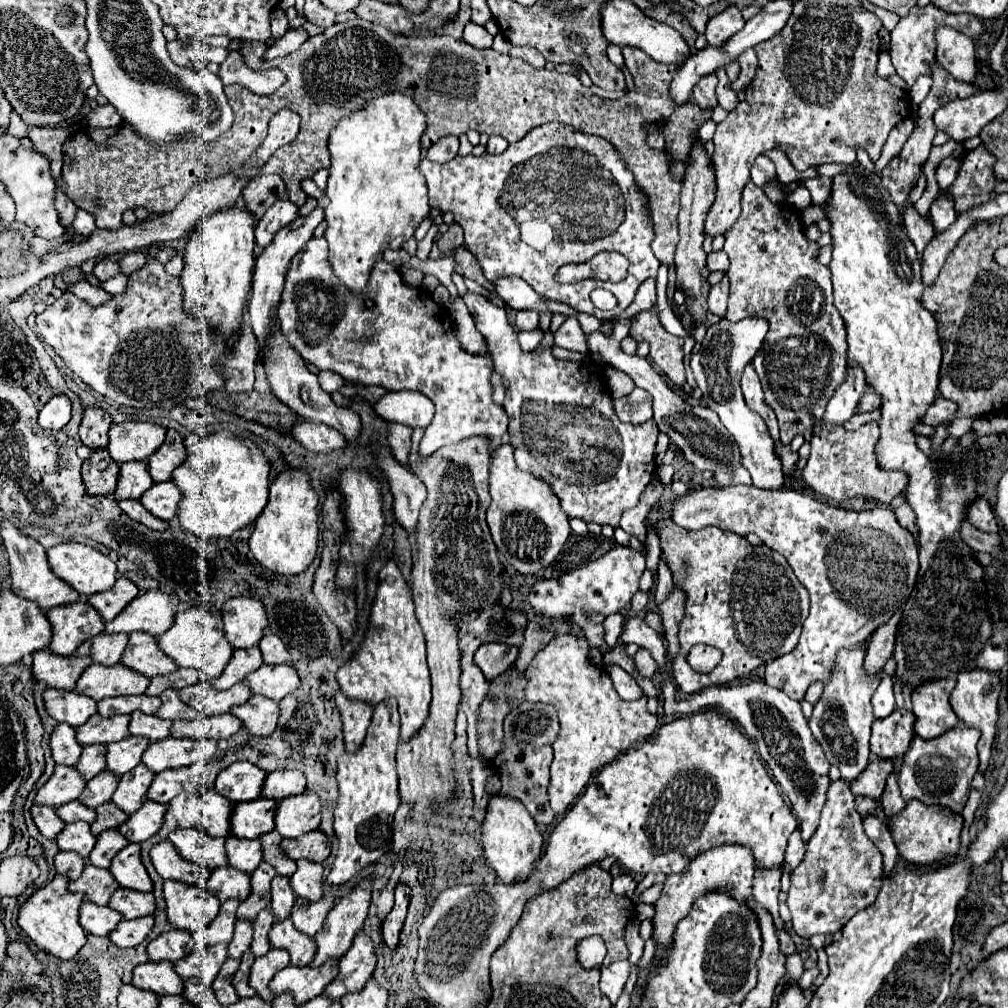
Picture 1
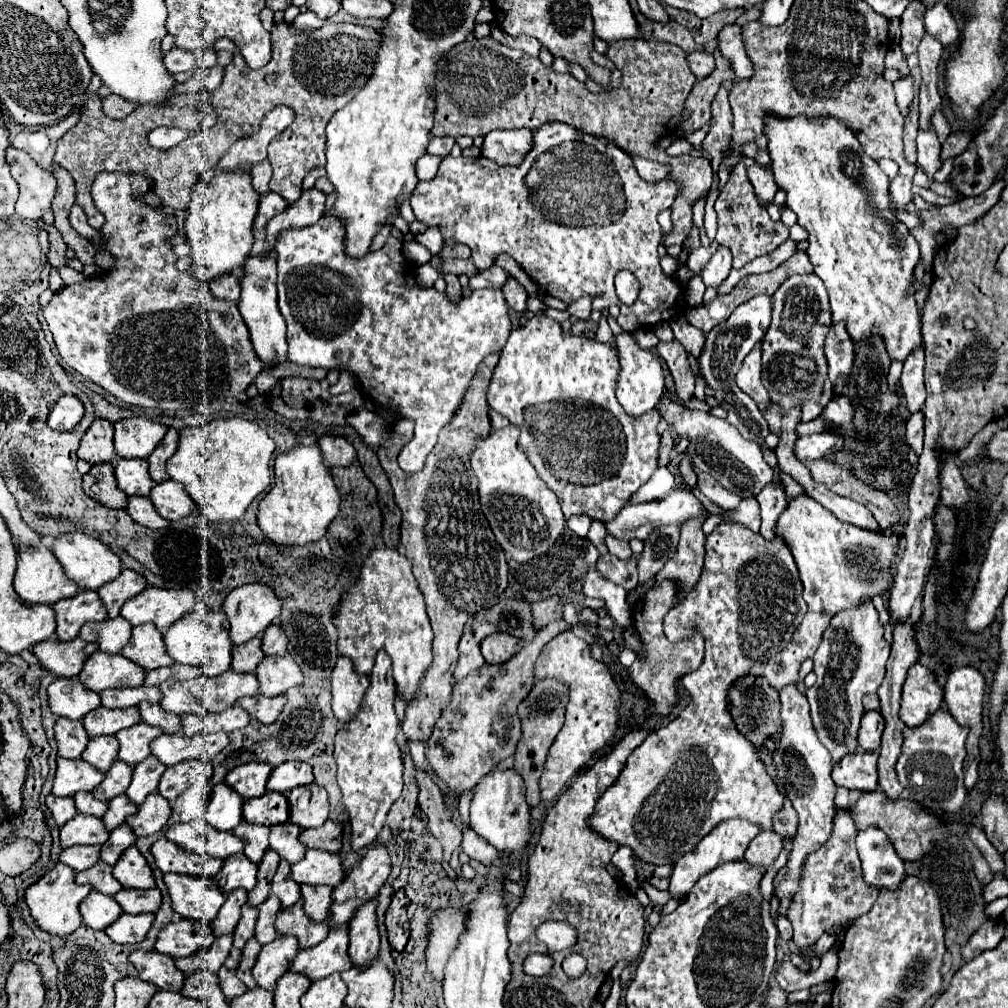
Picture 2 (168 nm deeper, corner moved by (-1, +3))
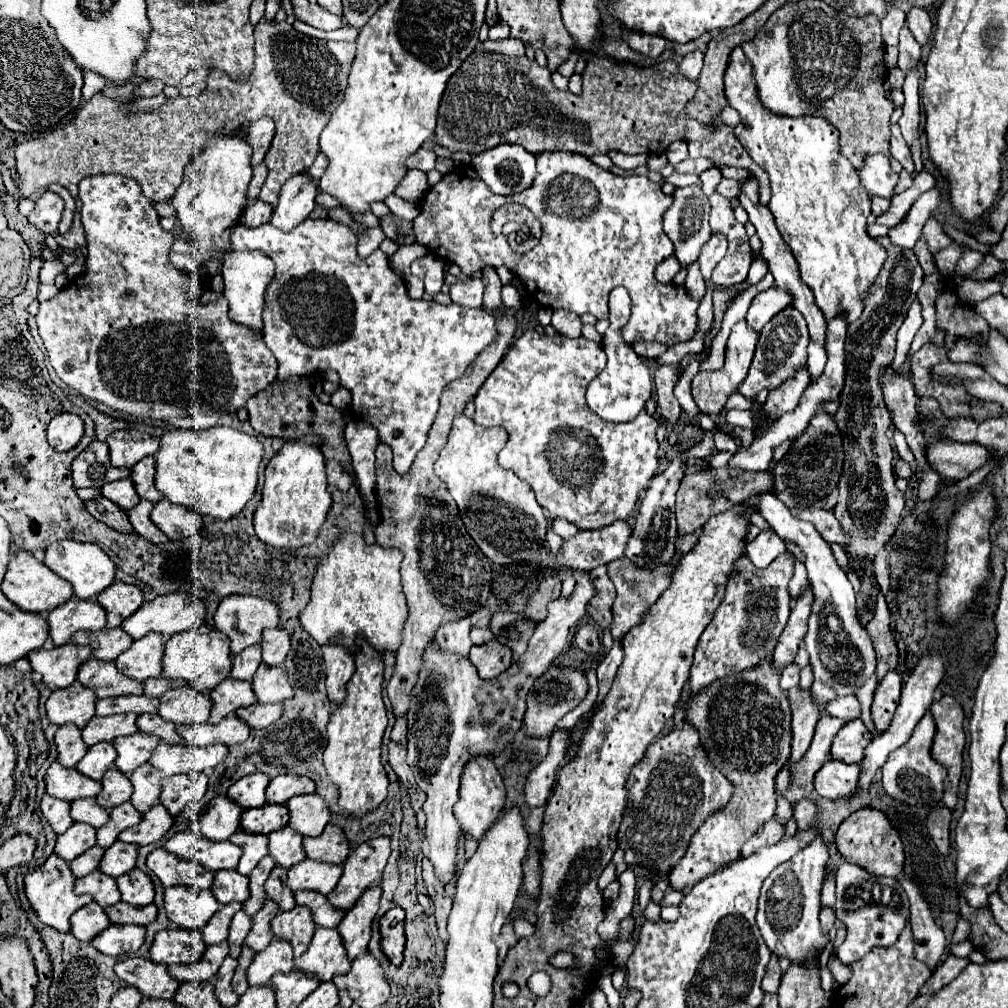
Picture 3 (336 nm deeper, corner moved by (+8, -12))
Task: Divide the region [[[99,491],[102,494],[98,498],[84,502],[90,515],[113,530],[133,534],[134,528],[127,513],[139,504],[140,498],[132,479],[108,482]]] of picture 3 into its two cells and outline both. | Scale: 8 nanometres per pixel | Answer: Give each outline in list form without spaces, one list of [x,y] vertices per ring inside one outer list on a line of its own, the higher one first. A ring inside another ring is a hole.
[[[129,477],[108,482],[108,484],[104,484],[104,487],[99,491],[102,493],[101,496],[114,502],[114,504],[127,513],[128,510],[134,508],[140,502],[136,488],[134,488],[134,483]]]
[[[100,495],[95,500],[88,500],[84,504],[90,515],[94,516],[99,522],[110,526],[110,528],[118,532],[134,533],[134,528],[130,524],[127,512],[119,508],[114,502],[104,498],[104,496]]]

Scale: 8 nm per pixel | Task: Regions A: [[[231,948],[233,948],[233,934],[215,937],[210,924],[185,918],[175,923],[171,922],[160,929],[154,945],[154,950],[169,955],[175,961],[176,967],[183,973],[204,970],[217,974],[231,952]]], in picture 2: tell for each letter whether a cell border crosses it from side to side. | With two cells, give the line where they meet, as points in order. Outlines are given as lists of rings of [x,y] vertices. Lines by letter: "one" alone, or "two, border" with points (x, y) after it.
A: two, border (216, 937), (205, 948), (173, 959)

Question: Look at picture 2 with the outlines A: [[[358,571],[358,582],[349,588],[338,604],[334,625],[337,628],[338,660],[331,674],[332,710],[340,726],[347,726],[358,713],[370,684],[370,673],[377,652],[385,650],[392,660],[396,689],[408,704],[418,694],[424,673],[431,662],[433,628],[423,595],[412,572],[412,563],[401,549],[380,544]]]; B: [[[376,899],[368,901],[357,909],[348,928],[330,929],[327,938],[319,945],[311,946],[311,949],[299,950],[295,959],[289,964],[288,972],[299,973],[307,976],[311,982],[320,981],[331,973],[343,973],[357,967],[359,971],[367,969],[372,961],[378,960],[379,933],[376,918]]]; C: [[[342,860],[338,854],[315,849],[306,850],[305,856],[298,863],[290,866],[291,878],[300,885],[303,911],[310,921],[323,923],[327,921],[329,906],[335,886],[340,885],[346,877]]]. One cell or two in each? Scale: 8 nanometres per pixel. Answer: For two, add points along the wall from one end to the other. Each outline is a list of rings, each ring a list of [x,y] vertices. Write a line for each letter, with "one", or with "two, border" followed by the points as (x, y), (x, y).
A: two, border (338, 656), (345, 656), (359, 674), (369, 676)
B: two, border (348, 928), (347, 953), (352, 966)
C: two, border (300, 885), (303, 883), (322, 883), (333, 888)

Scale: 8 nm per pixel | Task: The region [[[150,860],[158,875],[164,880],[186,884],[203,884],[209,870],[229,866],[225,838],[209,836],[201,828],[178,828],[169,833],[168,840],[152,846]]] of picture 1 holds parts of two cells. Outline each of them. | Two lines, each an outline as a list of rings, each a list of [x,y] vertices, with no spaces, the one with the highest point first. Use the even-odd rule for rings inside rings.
[[[178,828],[169,833],[168,839],[182,858],[200,864],[208,872],[229,866],[225,838],[209,836],[201,828]]]
[[[169,839],[152,846],[149,854],[154,869],[164,880],[201,885],[208,874],[200,864],[182,858]]]

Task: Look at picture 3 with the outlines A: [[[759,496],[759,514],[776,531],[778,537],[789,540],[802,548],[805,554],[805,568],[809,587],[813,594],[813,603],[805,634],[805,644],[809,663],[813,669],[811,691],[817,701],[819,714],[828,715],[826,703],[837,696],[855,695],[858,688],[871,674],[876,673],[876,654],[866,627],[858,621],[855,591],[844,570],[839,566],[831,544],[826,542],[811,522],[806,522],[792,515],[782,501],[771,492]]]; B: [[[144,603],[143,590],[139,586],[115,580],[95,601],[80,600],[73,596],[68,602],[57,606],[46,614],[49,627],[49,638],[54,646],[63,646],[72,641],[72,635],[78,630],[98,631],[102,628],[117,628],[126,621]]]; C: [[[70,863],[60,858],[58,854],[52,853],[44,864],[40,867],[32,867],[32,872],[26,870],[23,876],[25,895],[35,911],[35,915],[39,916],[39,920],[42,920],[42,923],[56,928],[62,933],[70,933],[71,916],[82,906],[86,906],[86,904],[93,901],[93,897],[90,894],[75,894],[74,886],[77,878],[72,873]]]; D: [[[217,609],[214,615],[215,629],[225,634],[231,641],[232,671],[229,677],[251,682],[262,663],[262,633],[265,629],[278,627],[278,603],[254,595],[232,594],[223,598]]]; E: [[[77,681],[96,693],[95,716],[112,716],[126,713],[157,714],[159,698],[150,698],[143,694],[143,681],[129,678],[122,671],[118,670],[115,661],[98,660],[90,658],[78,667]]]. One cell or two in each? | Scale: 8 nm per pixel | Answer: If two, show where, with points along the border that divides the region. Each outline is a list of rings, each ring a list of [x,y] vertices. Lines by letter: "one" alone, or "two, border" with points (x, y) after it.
A: one
B: two, border (96, 599), (97, 603), (106, 612), (106, 626)
C: one
D: two, border (260, 645), (250, 645), (232, 656)
E: two, border (142, 694), (123, 694), (97, 699)

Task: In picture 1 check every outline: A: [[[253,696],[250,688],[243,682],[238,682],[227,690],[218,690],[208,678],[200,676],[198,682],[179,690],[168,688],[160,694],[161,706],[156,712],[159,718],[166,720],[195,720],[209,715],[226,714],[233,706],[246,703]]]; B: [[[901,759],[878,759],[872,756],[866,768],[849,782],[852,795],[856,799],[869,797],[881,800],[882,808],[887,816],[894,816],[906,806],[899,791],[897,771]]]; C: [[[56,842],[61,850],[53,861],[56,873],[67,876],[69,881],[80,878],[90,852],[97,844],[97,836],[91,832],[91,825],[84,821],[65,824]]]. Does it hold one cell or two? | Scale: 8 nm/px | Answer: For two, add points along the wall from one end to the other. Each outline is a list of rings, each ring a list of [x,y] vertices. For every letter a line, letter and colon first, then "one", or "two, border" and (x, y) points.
A: two, border (179, 691), (179, 696), (185, 703), (192, 705), (205, 715)
B: two, border (893, 760), (893, 769), (885, 780), (880, 798)
C: two, border (61, 851), (76, 851), (87, 860)

